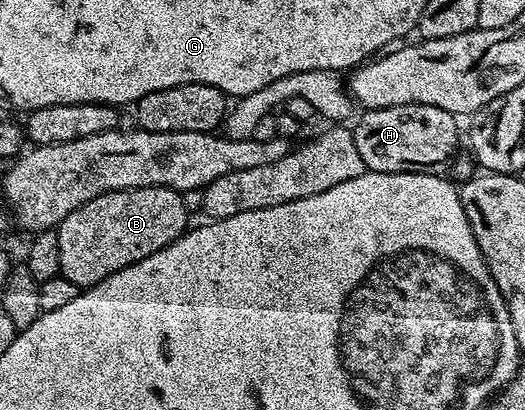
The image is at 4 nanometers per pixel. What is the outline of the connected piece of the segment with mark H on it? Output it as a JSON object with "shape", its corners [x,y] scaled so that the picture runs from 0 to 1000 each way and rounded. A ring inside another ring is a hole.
{"shape":[[[775,254],[703,263],[684,276],[686,295],[670,312],[674,356],[690,376],[690,395],[703,420],[819,420],[859,393],[861,359],[880,322],[869,315],[870,285],[834,259]]]}

